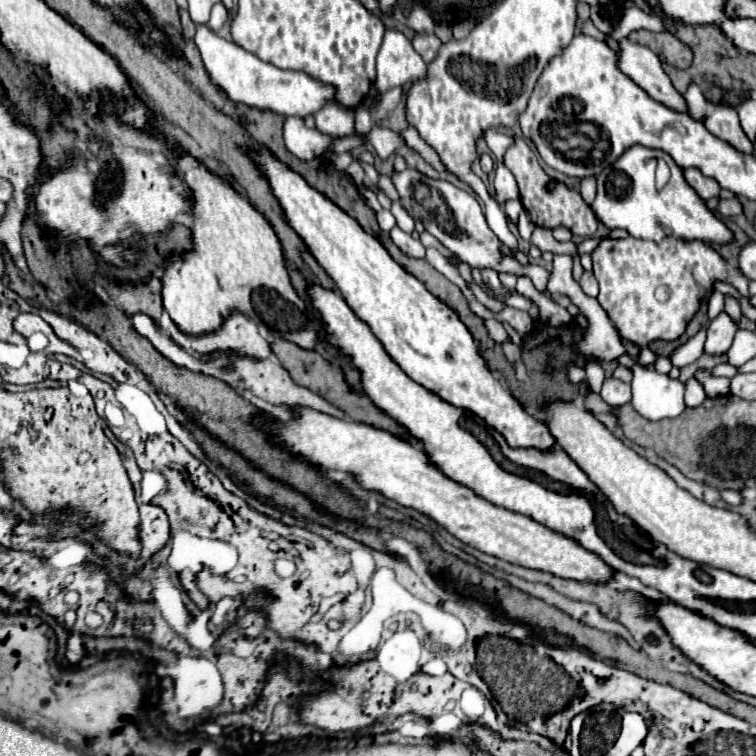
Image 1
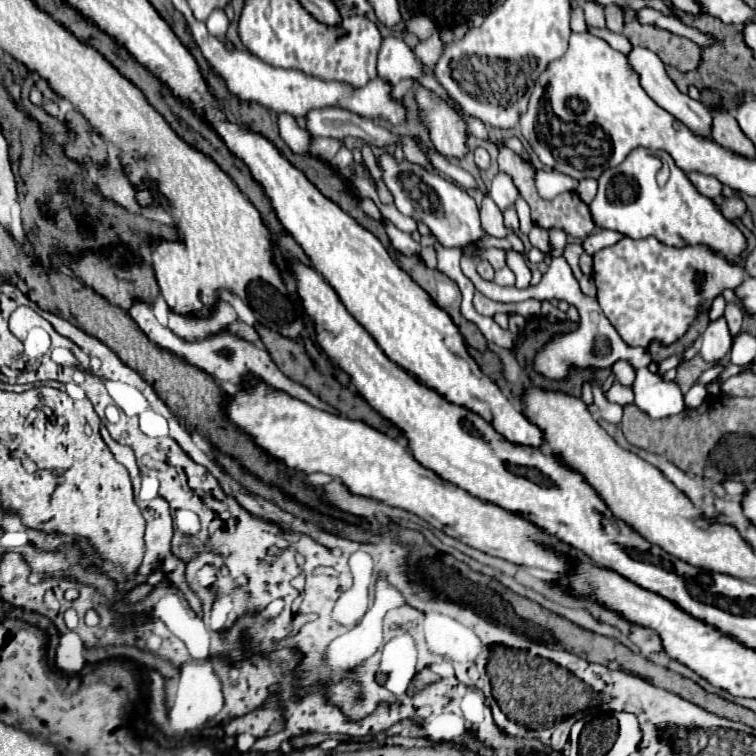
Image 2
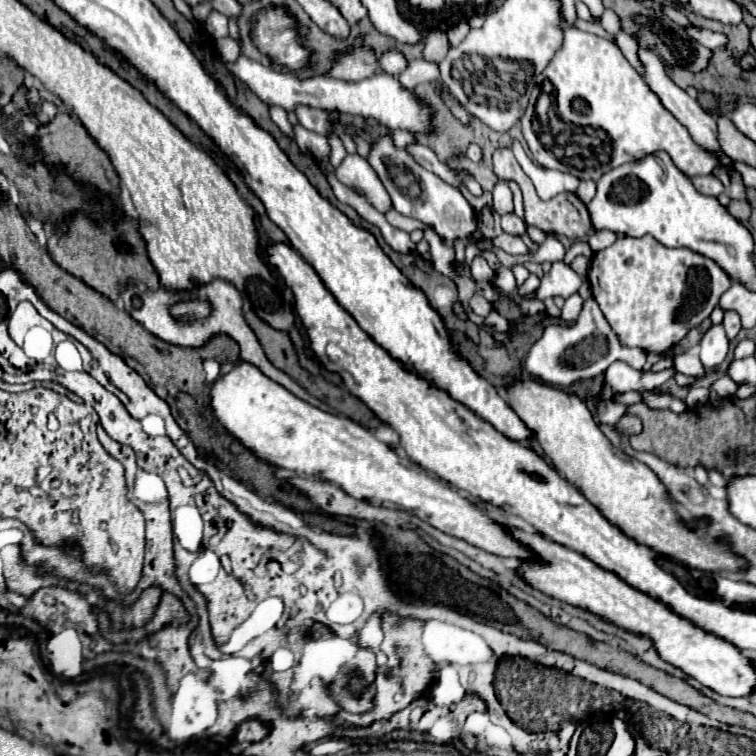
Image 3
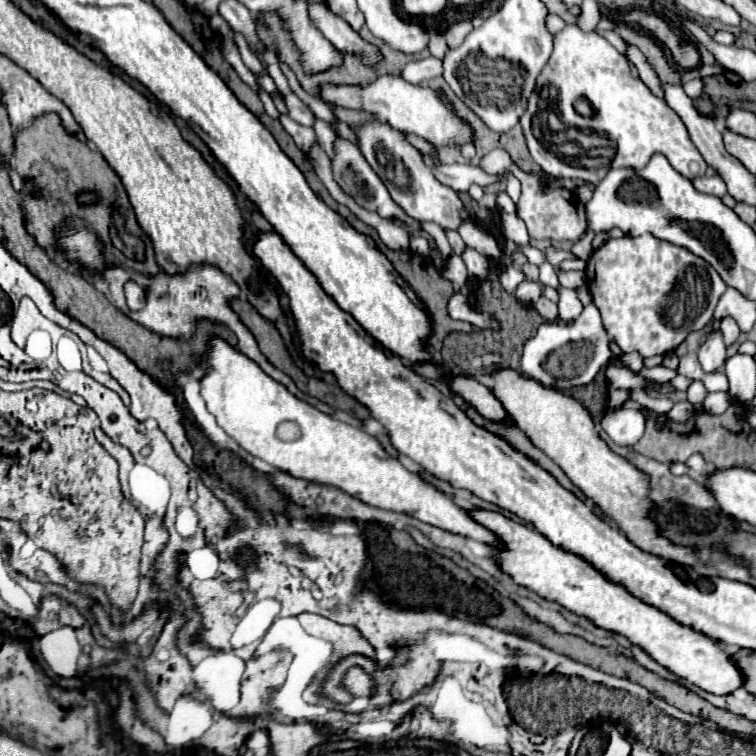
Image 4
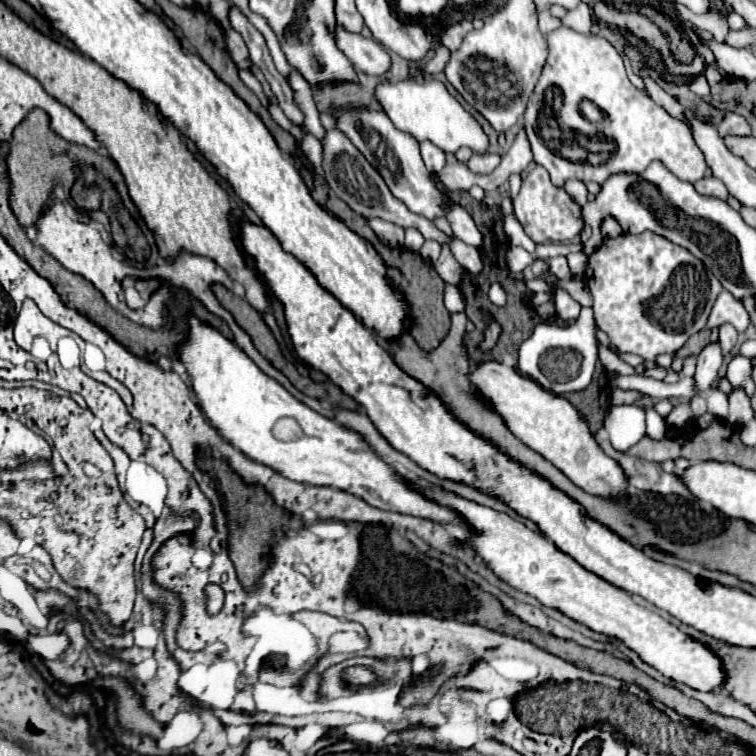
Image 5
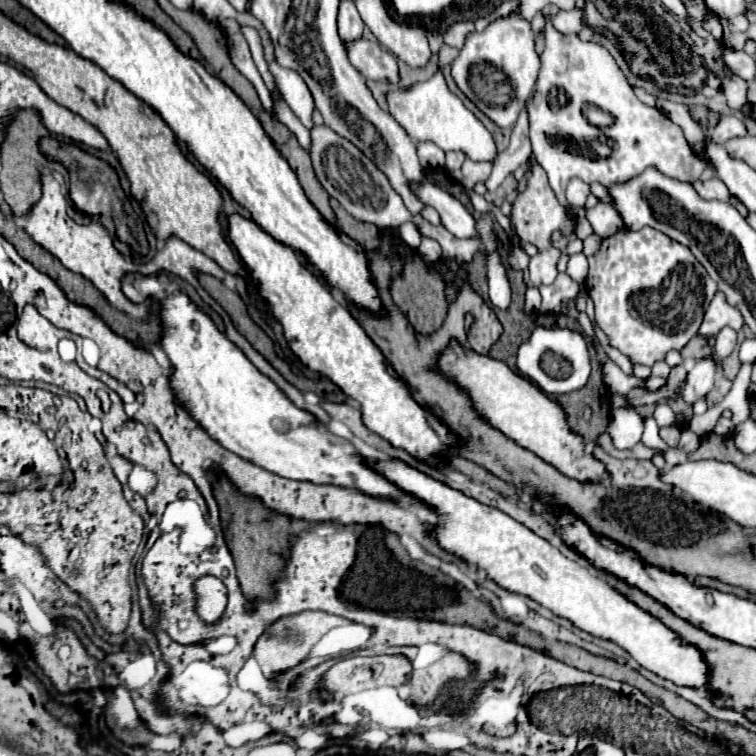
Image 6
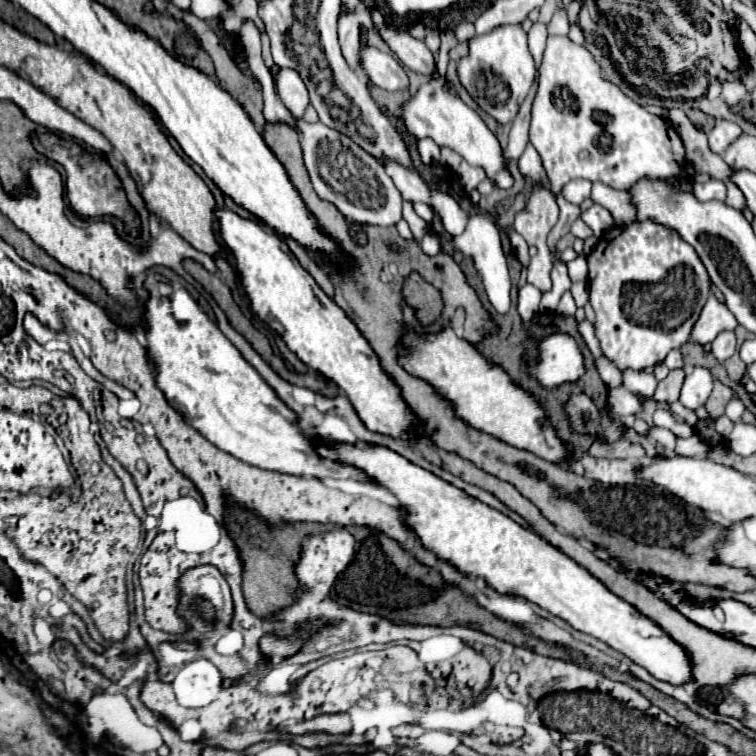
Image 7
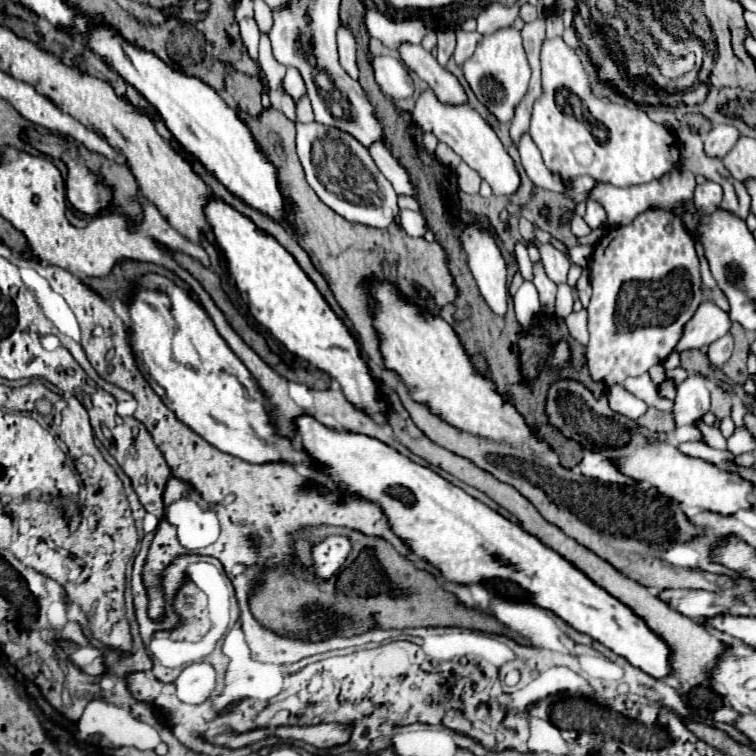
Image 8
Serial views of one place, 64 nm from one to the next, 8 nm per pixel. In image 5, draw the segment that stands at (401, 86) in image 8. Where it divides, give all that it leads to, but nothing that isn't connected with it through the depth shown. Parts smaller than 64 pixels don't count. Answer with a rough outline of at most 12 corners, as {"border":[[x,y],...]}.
{"border":[[336,26],[338,48],[356,70],[382,76],[390,54],[380,42]]}

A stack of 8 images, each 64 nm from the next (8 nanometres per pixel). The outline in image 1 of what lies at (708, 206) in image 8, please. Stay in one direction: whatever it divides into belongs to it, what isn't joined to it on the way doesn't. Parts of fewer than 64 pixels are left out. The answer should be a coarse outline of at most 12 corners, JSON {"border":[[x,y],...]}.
{"border":[[686,168],[684,176],[700,198],[720,194],[720,184],[696,168]]}

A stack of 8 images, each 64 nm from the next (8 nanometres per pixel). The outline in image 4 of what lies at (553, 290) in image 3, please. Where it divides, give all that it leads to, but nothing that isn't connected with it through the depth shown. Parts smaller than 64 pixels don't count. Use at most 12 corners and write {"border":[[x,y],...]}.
{"border":[[558,270],[564,288],[576,290],[586,284],[584,272]]}

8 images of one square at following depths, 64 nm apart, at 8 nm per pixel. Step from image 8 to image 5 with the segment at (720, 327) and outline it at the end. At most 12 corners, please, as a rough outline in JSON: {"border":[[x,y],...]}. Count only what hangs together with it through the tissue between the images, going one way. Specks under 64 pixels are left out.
{"border":[[724,290],[714,302],[706,330],[732,324],[744,332],[750,324],[740,300]]}

